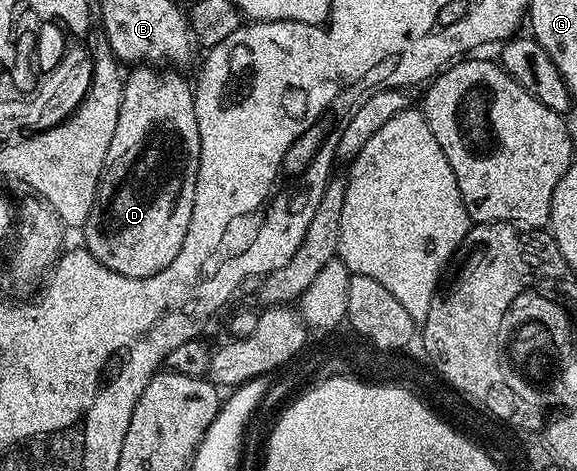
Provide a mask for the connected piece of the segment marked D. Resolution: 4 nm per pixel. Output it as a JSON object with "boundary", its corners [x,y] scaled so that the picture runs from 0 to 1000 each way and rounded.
{"boundary":[[[241,136],[234,149],[218,159],[213,178],[213,210],[210,212],[210,246],[203,246],[203,280],[196,280],[196,306],[189,306],[189,323],[182,331],[179,363],[172,376],[172,406],[165,412],[165,431],[154,450],[149,471],[140,482],[140,495],[147,512],[147,529],[182,569],[196,569],[196,577],[210,577],[210,586],[225,590],[256,590],[279,569],[293,569],[300,552],[307,552],[307,535],[314,535],[314,518],[321,518],[321,493],[328,493],[328,467],[334,467],[334,416],[341,391],[341,365],[345,363],[345,333],[348,331],[348,280],[341,263],[341,238],[338,236],[338,204],[329,172],[315,166],[315,155],[281,157],[276,144],[263,144],[255,136]]]}

